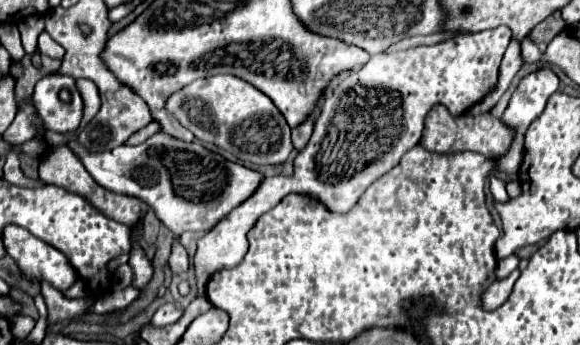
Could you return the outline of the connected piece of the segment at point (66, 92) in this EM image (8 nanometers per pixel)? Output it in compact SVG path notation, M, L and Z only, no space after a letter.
M45 75L37 81L31 101L35 103L45 129L57 133L77 131L83 113L83 101L73 77Z

